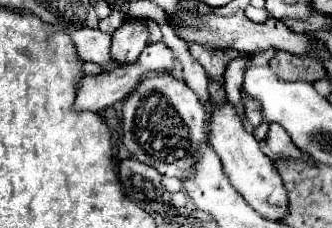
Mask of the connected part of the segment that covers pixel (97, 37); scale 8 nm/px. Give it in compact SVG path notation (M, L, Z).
M79 28L67 32L73 36L81 60L95 62L99 66L115 64L115 58L111 56L111 36L107 32L91 30L91 28Z

